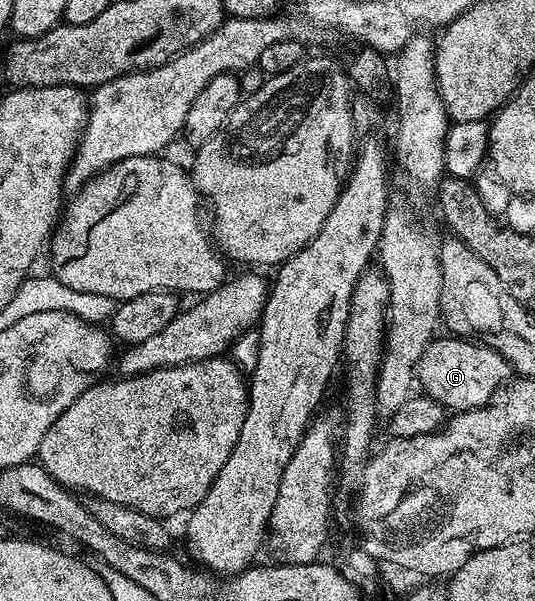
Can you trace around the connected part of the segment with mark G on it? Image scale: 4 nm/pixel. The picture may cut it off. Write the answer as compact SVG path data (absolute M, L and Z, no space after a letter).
M444 336L430 341L417 361L415 381L420 392L435 399L449 411L462 413L483 407L510 380L511 370L507 359L503 359L499 351L476 340Z

